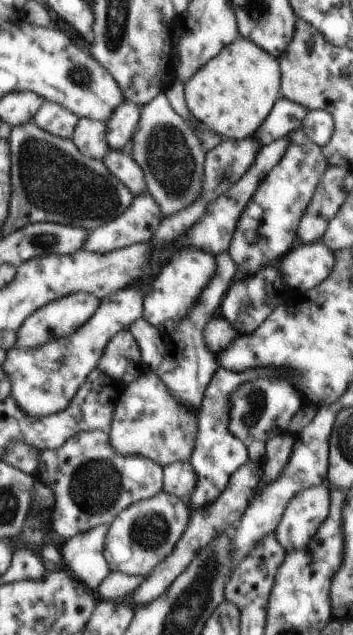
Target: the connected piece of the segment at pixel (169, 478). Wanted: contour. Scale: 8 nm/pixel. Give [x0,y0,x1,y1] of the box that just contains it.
[162,462,197,500]

